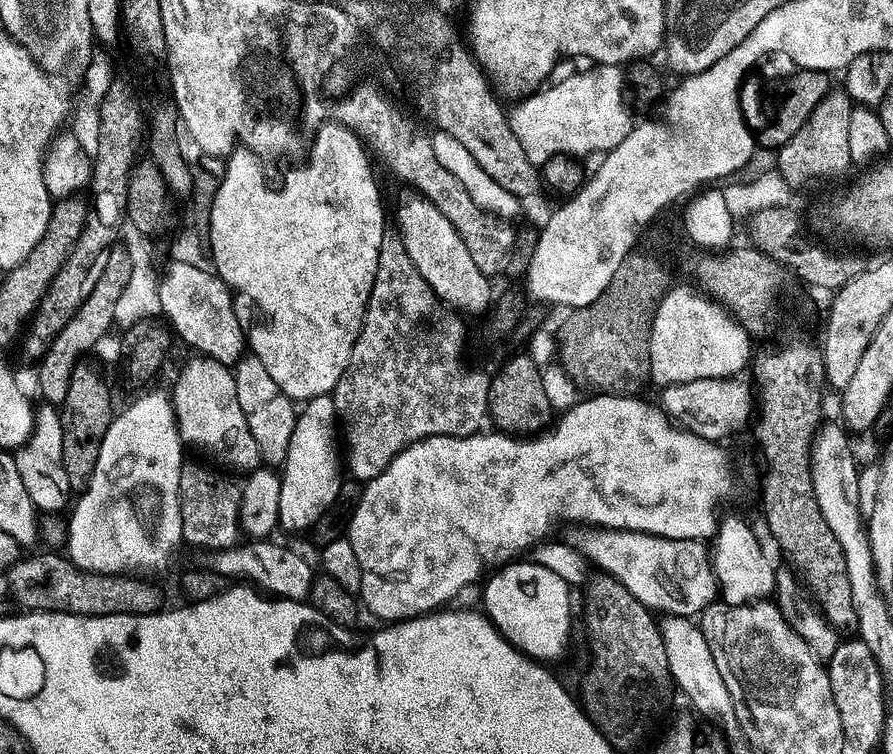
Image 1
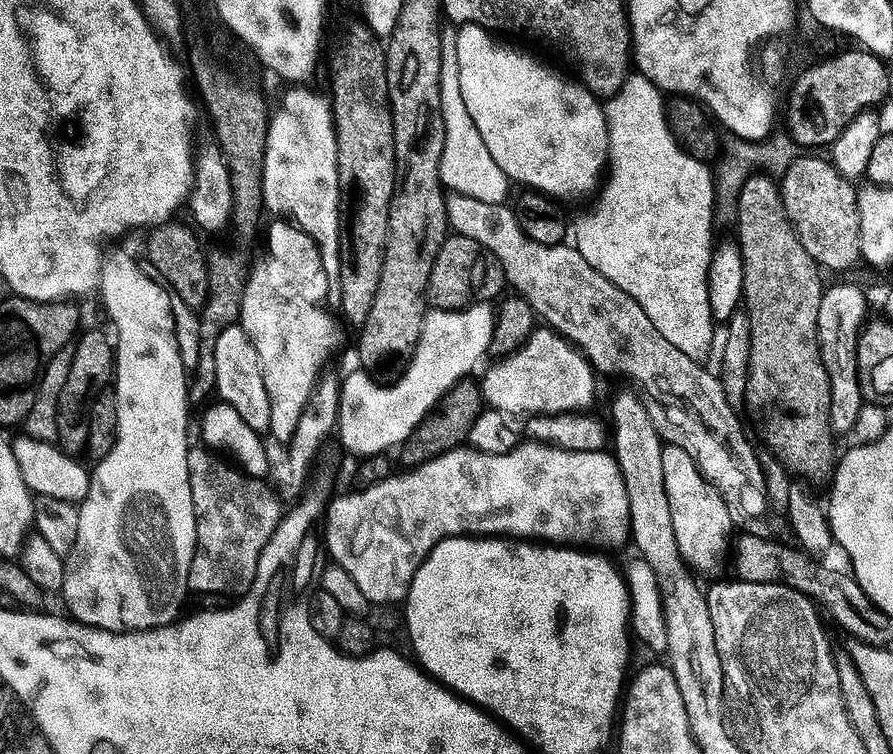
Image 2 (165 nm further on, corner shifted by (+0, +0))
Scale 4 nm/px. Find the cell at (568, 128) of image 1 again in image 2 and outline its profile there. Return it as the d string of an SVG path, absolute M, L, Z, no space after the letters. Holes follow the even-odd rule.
M629 75L624 89L607 101L606 115L610 171L602 188L604 197L589 216L581 218L580 232L584 236L574 240L574 247L580 251L582 258L586 258L586 262L590 262L590 266L594 266L594 270L598 270L598 274L630 294L630 298L634 298L634 302L650 314L650 322L658 326L662 338L667 338L670 346L678 346L686 358L707 361L717 327L708 289L714 255L712 236L717 177L709 165L695 160L672 133L668 125L665 93L654 86L650 78Z

